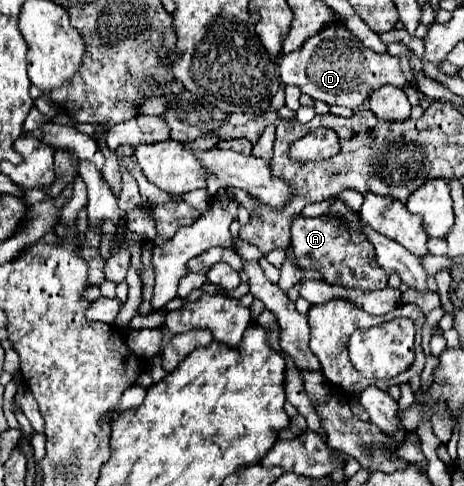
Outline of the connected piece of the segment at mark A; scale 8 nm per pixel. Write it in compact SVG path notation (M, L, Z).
M297 214L291 222L291 246L299 260L299 266L305 270L317 270L325 276L325 282L351 286L351 288L385 288L388 276L379 268L375 260L373 244L359 230L347 228L335 216L307 218Z

